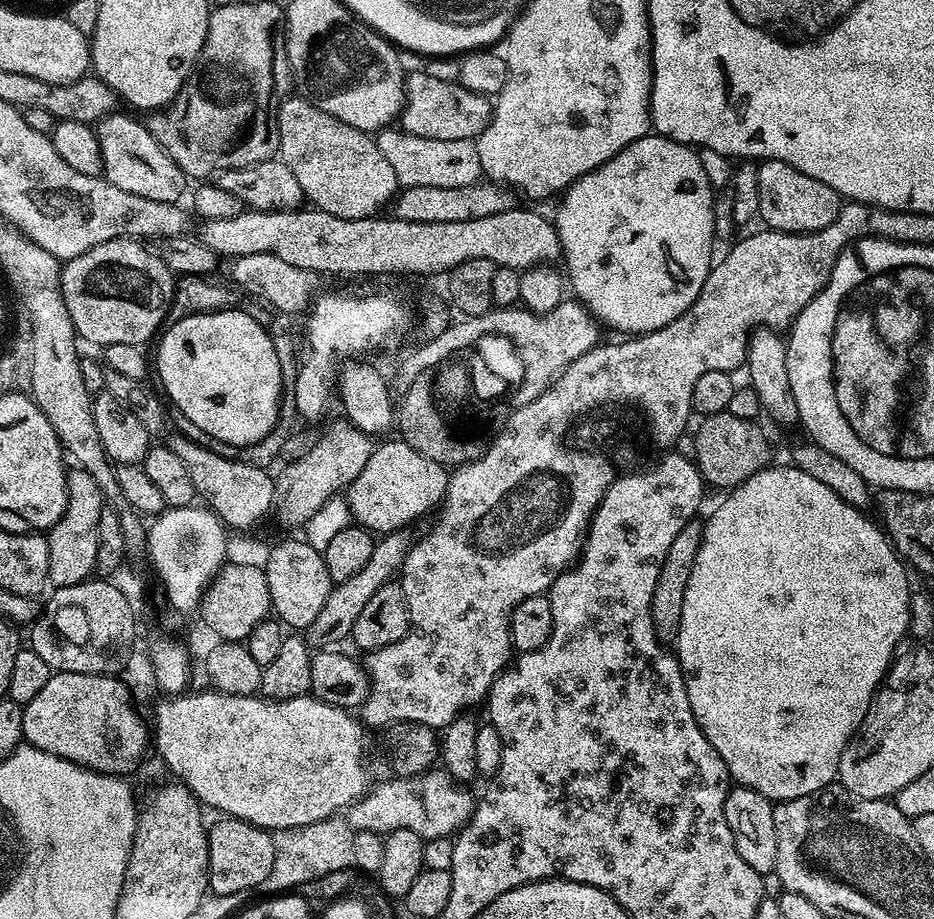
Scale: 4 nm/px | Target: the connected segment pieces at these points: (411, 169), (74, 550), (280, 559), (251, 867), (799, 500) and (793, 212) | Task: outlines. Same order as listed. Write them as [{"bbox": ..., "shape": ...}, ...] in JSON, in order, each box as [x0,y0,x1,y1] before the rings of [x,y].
[{"bbox":[378,134,481,186],"shape":[[[407,134],[399,135],[381,135],[378,143],[382,154],[386,154],[390,166],[394,166],[397,173],[406,174],[407,181],[405,183],[407,185],[455,186],[457,184],[475,184],[481,179],[480,154],[473,141],[437,142],[434,138],[422,138],[421,136],[409,136]]]},{"bbox":[47,470,106,589],"shape":[[[75,470],[66,476],[66,503],[59,520],[47,529],[48,584],[53,589],[82,584],[93,575],[100,549],[100,530],[106,501],[94,478],[86,471]]]},{"bbox":[262,538,334,630],"shape":[[[304,538],[284,540],[267,549],[267,560],[262,567],[266,586],[270,590],[270,602],[275,619],[292,630],[306,630],[326,606],[326,598],[333,590],[334,582],[328,573],[324,553],[307,543]]]},{"bbox":[208,818,274,893],"shape":[[[220,818],[216,825],[208,828],[208,887],[213,893],[251,893],[266,878],[270,878],[270,866],[274,866],[271,831],[255,828],[245,820],[235,818]]]},{"bbox":[674,466,910,802],"shape":[[[769,466],[761,468],[753,476],[747,476],[745,480],[739,481],[727,493],[728,496],[716,509],[712,512],[712,517],[708,521],[703,521],[702,531],[700,534],[700,545],[698,546],[698,554],[692,560],[692,569],[688,574],[686,582],[686,592],[682,598],[682,616],[680,618],[680,629],[676,631],[674,641],[674,655],[680,662],[680,672],[684,676],[684,685],[686,686],[686,694],[690,698],[690,710],[694,714],[694,718],[698,722],[698,726],[702,730],[702,734],[706,734],[706,738],[710,742],[710,746],[714,746],[714,750],[718,750],[718,754],[722,758],[722,762],[726,762],[728,767],[728,775],[737,785],[754,790],[758,794],[762,794],[773,802],[781,800],[793,800],[794,798],[802,798],[803,796],[814,796],[818,792],[823,792],[829,787],[828,784],[837,779],[838,762],[842,758],[842,750],[852,741],[856,735],[861,722],[864,720],[866,710],[870,706],[870,702],[874,698],[874,694],[880,689],[880,684],[884,680],[884,675],[888,672],[888,667],[892,665],[892,657],[896,655],[901,647],[903,638],[907,632],[910,632],[910,591],[908,592],[907,580],[900,576],[900,564],[896,561],[896,556],[892,553],[893,547],[876,533],[876,528],[870,521],[864,517],[865,513],[859,508],[851,508],[842,498],[838,498],[838,494],[834,494],[834,490],[830,490],[830,486],[826,486],[826,482],[818,482],[818,478],[814,478],[810,474],[806,474],[802,469],[795,466],[787,466],[788,468],[775,468]]]},{"bbox":[757,160,842,232],"shape":[[[765,160],[757,170],[759,219],[778,232],[818,232],[838,218],[842,198],[826,182],[818,182],[786,162]]]}]

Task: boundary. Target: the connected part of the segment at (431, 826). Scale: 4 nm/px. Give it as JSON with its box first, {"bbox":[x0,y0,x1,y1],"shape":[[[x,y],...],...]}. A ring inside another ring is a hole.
{"bbox":[351,770,475,841],"shape":[[[429,770],[419,776],[391,778],[392,780],[378,785],[376,789],[373,787],[351,805],[351,827],[356,832],[381,834],[394,830],[414,830],[414,834],[425,841],[459,833],[475,812],[475,797],[472,798],[468,791],[460,789],[459,783],[454,784],[451,780],[453,777],[447,771],[436,771]]]}

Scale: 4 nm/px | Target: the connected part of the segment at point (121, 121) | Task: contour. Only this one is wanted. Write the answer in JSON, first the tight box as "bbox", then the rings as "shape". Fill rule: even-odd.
{"bbox":[95,114,184,202],"shape":[[[113,114],[95,125],[96,135],[100,137],[104,158],[103,175],[118,190],[126,190],[130,194],[138,194],[138,198],[150,198],[154,202],[183,201],[184,171],[162,150],[162,146],[150,134],[147,123],[135,120],[132,116]]]}

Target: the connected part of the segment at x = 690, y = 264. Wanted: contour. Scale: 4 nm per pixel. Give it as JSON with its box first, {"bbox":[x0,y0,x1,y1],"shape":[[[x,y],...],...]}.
{"bbox":[554,134,716,334],"shape":[[[649,134],[643,136],[642,138],[638,138],[630,146],[626,146],[623,150],[617,152],[616,155],[610,157],[602,166],[598,166],[594,170],[590,170],[584,176],[579,176],[579,178],[577,178],[577,180],[566,189],[563,195],[559,197],[559,200],[561,199],[560,209],[556,212],[556,218],[554,217],[554,225],[557,236],[560,239],[562,263],[564,262],[565,268],[563,268],[563,271],[566,273],[566,284],[570,289],[570,292],[570,287],[572,287],[573,293],[571,292],[571,295],[575,297],[575,299],[579,301],[579,303],[582,304],[601,325],[605,326],[605,324],[609,324],[610,327],[617,328],[620,332],[626,332],[622,334],[645,334],[647,332],[657,332],[660,328],[664,328],[668,324],[679,319],[680,316],[685,316],[686,313],[692,309],[692,303],[698,298],[700,291],[702,290],[702,286],[706,282],[708,273],[711,272],[714,267],[714,256],[712,260],[712,231],[716,228],[716,220],[712,217],[712,184],[708,181],[708,172],[704,169],[704,164],[700,161],[700,156],[696,152],[699,151],[697,151],[695,147],[686,144],[679,144],[677,140],[671,140],[670,138],[666,138],[665,136],[659,134]]]}

